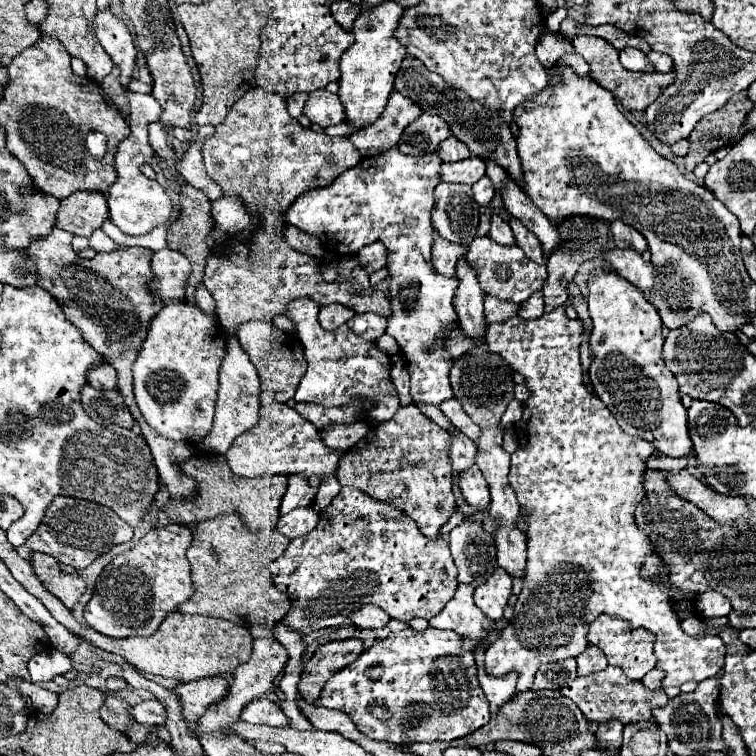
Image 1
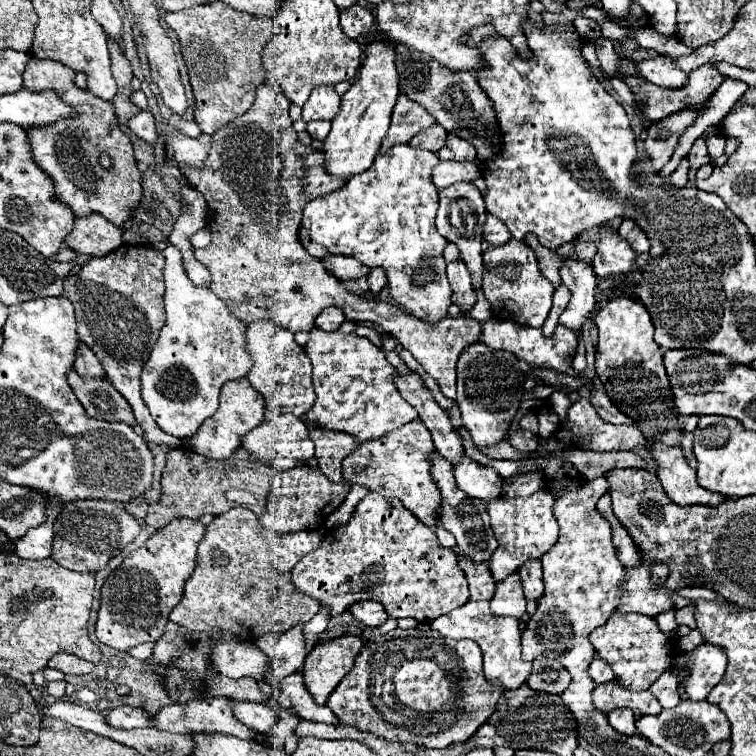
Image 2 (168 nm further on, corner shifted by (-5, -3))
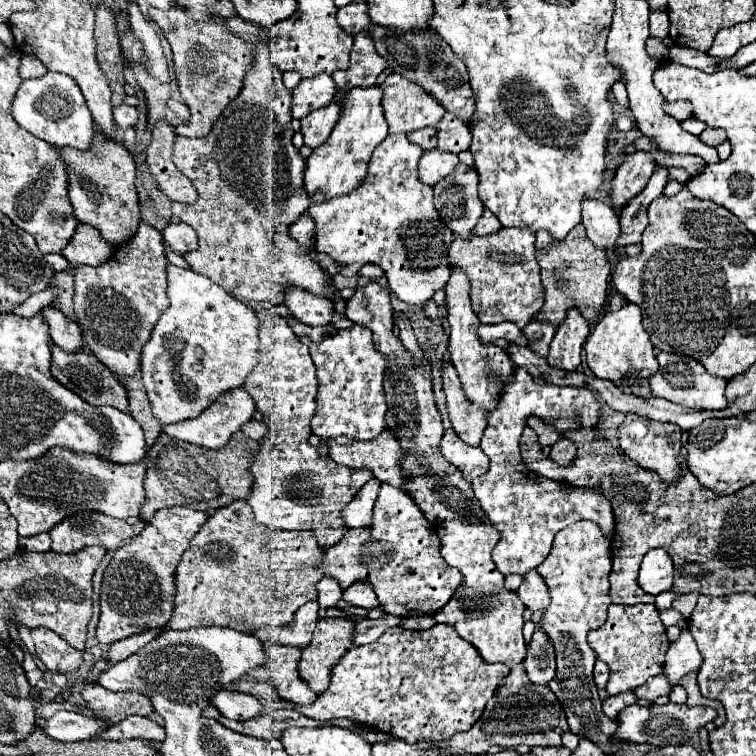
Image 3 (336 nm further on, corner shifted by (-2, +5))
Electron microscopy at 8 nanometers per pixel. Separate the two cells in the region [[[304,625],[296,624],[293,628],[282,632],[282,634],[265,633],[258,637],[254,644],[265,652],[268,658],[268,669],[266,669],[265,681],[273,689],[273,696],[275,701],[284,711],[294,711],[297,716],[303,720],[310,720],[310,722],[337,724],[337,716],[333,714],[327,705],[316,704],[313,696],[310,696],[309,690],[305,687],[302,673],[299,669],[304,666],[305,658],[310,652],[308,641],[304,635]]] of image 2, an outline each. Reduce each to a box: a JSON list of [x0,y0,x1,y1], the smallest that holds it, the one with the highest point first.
[[254,624,311,679],[265,672,337,724]]

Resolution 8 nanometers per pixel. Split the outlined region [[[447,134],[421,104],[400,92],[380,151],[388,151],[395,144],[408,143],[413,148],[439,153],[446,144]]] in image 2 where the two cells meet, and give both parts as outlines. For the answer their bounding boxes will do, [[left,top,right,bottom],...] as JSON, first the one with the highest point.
[[380,92,435,151],[408,123,447,153]]

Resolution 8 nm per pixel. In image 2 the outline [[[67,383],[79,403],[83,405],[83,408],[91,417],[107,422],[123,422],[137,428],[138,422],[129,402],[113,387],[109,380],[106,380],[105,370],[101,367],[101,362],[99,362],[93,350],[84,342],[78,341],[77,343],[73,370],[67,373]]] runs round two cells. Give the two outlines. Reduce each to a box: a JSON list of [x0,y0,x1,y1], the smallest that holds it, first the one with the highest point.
[[73,341,106,379],[67,370,137,428]]

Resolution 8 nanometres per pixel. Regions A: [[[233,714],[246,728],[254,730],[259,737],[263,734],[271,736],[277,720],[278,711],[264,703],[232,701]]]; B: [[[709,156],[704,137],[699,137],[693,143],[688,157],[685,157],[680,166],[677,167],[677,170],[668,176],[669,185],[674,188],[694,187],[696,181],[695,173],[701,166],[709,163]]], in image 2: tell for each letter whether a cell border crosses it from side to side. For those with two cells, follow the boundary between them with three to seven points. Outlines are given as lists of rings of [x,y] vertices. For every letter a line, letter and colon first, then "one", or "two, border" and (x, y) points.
A: one
B: two, border (688, 157), (687, 171), (687, 185)

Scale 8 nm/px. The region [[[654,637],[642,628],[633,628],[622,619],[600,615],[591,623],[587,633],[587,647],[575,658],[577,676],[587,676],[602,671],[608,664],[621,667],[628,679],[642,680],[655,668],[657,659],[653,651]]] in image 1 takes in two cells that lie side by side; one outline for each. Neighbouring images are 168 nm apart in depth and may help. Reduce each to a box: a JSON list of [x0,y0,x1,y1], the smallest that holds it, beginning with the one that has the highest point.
[[587,615,657,680],[575,644,608,676]]

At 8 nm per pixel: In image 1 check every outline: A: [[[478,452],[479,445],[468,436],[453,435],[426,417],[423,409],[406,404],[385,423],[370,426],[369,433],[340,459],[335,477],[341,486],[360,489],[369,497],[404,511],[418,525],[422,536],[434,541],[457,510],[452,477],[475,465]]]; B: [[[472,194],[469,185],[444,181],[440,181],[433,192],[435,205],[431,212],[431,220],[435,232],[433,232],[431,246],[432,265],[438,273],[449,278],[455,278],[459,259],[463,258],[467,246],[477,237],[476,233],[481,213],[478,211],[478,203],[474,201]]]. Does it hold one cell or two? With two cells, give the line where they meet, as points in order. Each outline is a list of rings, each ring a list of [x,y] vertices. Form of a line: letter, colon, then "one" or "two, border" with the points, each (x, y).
A: two, border (454, 435), (451, 438), (448, 453), (448, 458), (454, 472)
B: two, border (435, 232), (448, 240), (467, 245)

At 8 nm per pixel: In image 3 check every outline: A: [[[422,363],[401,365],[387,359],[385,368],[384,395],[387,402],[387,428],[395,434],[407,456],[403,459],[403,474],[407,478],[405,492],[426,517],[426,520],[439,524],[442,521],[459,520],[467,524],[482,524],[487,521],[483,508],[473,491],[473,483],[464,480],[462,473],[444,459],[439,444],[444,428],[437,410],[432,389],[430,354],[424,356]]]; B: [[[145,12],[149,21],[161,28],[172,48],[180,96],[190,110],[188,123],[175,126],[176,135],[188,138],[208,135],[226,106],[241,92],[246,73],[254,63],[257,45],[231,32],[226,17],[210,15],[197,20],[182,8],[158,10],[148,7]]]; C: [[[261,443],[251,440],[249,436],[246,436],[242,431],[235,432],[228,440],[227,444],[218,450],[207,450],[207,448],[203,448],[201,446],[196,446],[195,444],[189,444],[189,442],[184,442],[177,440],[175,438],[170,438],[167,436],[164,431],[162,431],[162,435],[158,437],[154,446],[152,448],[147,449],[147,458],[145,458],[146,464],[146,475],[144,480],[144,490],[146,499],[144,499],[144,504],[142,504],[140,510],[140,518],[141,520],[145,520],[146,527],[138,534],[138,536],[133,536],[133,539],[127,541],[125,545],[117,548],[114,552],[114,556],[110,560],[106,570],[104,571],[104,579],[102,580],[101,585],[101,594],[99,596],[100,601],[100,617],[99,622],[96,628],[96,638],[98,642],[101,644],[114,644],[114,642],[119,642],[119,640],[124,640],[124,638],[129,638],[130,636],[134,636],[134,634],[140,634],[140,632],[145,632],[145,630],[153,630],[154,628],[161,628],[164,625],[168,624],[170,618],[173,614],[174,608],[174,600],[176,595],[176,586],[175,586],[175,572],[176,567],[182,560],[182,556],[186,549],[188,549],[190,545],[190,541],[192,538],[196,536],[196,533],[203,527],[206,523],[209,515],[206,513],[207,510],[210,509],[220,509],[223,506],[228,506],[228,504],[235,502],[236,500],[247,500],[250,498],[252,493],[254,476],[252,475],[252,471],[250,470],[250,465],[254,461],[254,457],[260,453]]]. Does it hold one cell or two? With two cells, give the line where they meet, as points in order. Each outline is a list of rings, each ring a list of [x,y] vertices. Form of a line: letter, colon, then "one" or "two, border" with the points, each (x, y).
A: one
B: one
C: two, border (205, 512), (184, 505), (172, 505), (160, 509), (146, 523)

